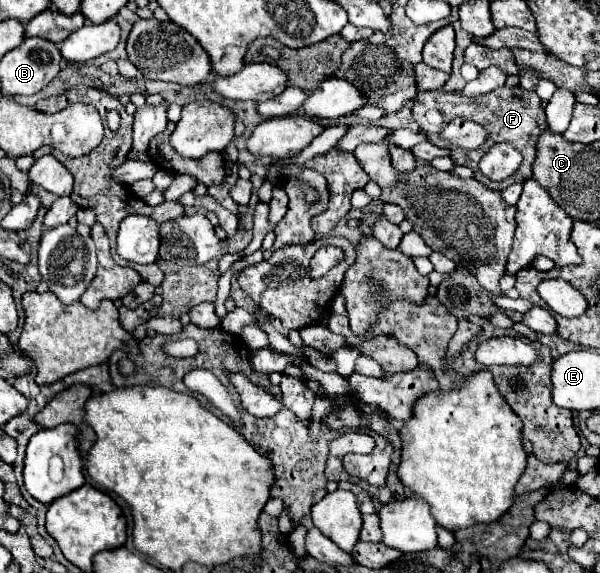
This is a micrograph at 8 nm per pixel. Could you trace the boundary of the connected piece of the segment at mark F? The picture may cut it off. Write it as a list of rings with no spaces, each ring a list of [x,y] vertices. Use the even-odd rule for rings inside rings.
[[[499,87],[491,93],[485,93],[485,95],[479,95],[479,97],[465,97],[463,93],[455,93],[455,91],[419,91],[417,97],[413,99],[413,107],[411,107],[411,113],[413,113],[413,119],[415,123],[421,127],[421,131],[427,135],[427,139],[439,147],[445,147],[445,141],[439,139],[439,129],[443,129],[449,119],[453,117],[465,117],[465,119],[471,119],[471,121],[477,121],[481,125],[487,127],[489,131],[489,137],[487,137],[487,143],[479,149],[479,151],[463,151],[463,157],[461,157],[461,165],[467,165],[469,169],[475,171],[475,179],[483,185],[487,185],[489,189],[495,189],[495,191],[503,191],[505,187],[509,187],[511,183],[523,183],[531,177],[531,163],[535,159],[535,143],[537,143],[537,137],[543,129],[547,129],[547,121],[545,121],[545,113],[543,113],[543,107],[541,107],[541,99],[537,93],[533,91],[525,91],[523,87]],[[499,141],[507,141],[507,143],[513,143],[513,147],[517,147],[521,153],[523,153],[523,161],[521,161],[521,167],[517,169],[517,173],[505,181],[489,181],[487,177],[483,177],[479,173],[479,159],[481,155],[493,147],[495,143]]]

